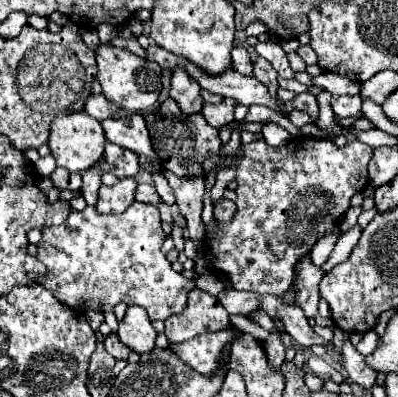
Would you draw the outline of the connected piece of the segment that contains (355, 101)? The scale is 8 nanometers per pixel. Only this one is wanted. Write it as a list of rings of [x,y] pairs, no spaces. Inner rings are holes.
[[[334,95],[332,97],[332,109],[338,117],[356,117],[360,115],[360,105],[362,105],[362,99],[358,95],[350,97],[350,95]]]

